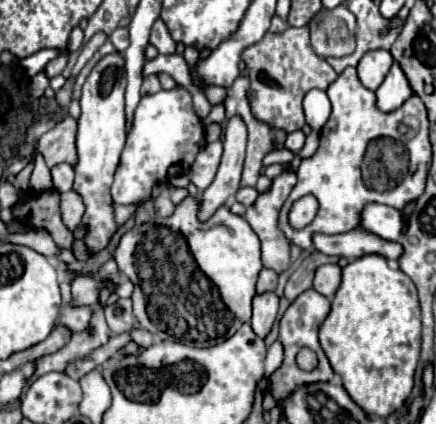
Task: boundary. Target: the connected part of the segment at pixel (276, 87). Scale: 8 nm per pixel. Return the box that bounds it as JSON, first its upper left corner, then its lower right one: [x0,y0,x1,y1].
[241,27,339,133]

